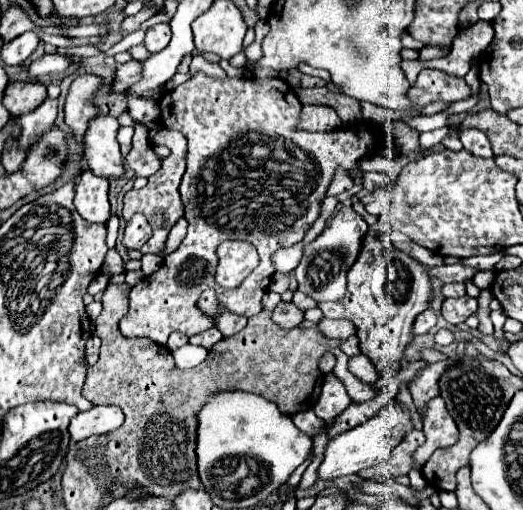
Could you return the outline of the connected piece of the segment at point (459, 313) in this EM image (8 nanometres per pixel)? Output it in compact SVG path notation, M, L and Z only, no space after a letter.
M471 296L445 298L443 302L443 318L453 326L463 324L475 312L477 312L477 300Z

